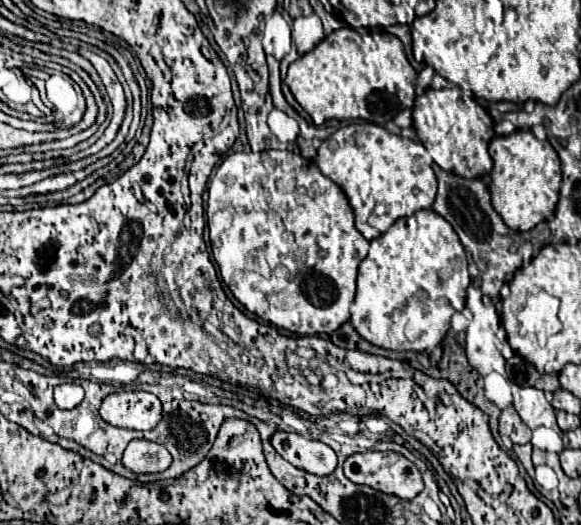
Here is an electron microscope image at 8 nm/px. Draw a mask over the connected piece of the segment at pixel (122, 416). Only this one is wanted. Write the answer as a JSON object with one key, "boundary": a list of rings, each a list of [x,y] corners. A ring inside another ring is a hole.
{"boundary":[[[113,392],[103,400],[99,414],[111,426],[151,430],[159,422],[161,406],[151,392]]]}

